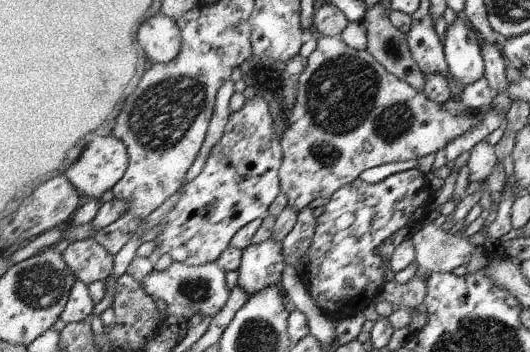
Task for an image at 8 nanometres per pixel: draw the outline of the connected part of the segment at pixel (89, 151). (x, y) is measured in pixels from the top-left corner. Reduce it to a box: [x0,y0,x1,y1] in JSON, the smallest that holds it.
[66,134,131,199]

